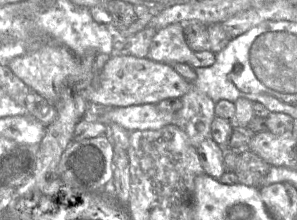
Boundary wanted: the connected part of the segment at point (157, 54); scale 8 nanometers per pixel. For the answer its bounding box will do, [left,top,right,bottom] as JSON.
[148,24,195,63]

